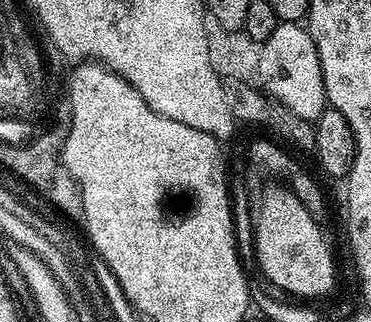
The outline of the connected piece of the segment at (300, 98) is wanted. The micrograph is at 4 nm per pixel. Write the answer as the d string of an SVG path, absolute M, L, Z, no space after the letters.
M278 23L275 34L260 44L257 80L266 97L272 98L291 114L299 115L304 122L316 121L320 112L327 107L317 47L308 27L300 23Z

